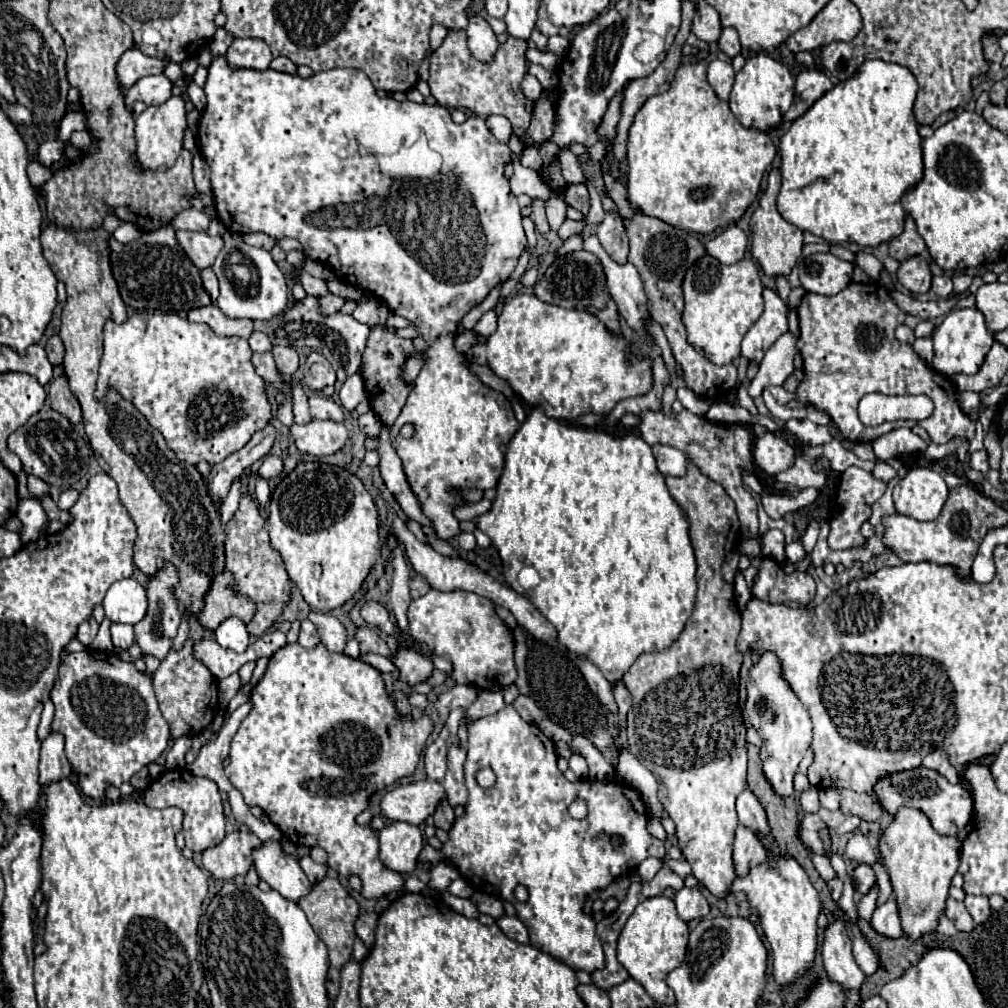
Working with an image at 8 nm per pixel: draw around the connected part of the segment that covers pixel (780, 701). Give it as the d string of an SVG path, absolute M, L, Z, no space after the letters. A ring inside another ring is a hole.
M764 652L758 664L754 664L754 668L750 670L744 718L750 720L750 724L762 738L760 758L764 762L764 776L768 778L770 786L782 798L792 796L792 778L812 742L812 720L800 704L800 700L796 698L796 694L792 692L792 688L788 686L788 682L782 678L780 662L772 652Z

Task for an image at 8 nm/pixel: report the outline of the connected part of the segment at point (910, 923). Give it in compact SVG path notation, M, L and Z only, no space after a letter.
M906 806L898 810L898 814L888 824L888 828L882 832L878 850L888 870L898 900L902 928L908 938L916 940L922 934L936 930L938 918L944 912L944 904L948 898L950 880L958 872L960 846L962 842L958 838L938 834L932 828L926 814L922 814L922 810L914 810Z

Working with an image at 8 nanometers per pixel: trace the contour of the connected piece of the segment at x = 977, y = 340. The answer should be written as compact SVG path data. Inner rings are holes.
M960 308L948 312L944 322L934 334L934 360L932 366L942 374L976 374L984 362L986 352L994 342L994 334L986 328L984 314L976 308Z

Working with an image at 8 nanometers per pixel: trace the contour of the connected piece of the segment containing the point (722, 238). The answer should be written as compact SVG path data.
M728 226L722 234L706 242L706 252L722 264L736 264L746 254L746 234L738 226Z

